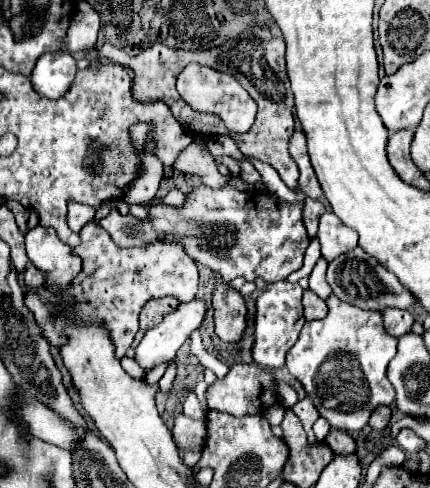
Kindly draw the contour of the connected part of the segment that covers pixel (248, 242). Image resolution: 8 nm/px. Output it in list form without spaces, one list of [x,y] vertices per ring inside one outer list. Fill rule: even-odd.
[[[202,184],[186,196],[184,208],[158,202],[150,206],[150,216],[144,222],[132,214],[122,216],[114,210],[98,224],[120,248],[142,246],[164,236],[172,242],[184,242],[186,252],[204,266],[220,272],[224,282],[236,276],[248,282],[262,278],[268,284],[286,280],[292,272],[302,268],[304,252],[310,244],[302,224],[302,204],[286,204],[270,192],[240,192],[230,186],[212,190]]]

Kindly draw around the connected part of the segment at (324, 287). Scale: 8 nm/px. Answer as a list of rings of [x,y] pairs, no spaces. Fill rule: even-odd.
[[[320,258],[320,260],[316,262],[312,274],[310,274],[310,290],[316,292],[322,300],[326,300],[328,294],[332,294],[332,290],[328,288],[328,284],[326,284],[326,280],[324,280],[324,276],[326,276],[326,266],[328,266],[328,262],[324,262],[324,260]]]

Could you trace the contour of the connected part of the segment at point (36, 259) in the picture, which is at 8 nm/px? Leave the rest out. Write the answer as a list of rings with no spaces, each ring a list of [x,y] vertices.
[[[32,228],[26,234],[26,254],[30,262],[46,274],[46,288],[68,288],[82,268],[82,260],[56,236],[54,228]]]

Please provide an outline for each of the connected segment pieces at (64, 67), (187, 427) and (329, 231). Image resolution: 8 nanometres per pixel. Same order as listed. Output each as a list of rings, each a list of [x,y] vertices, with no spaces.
[[[66,52],[44,54],[38,58],[32,72],[32,86],[46,98],[60,98],[68,92],[76,76],[76,60]]]
[[[184,414],[174,418],[172,438],[180,452],[200,452],[206,440],[206,424],[202,420],[192,420]]]
[[[326,210],[320,216],[318,240],[322,246],[322,256],[330,262],[340,254],[346,254],[358,246],[358,236],[352,228],[344,226],[332,210]]]

